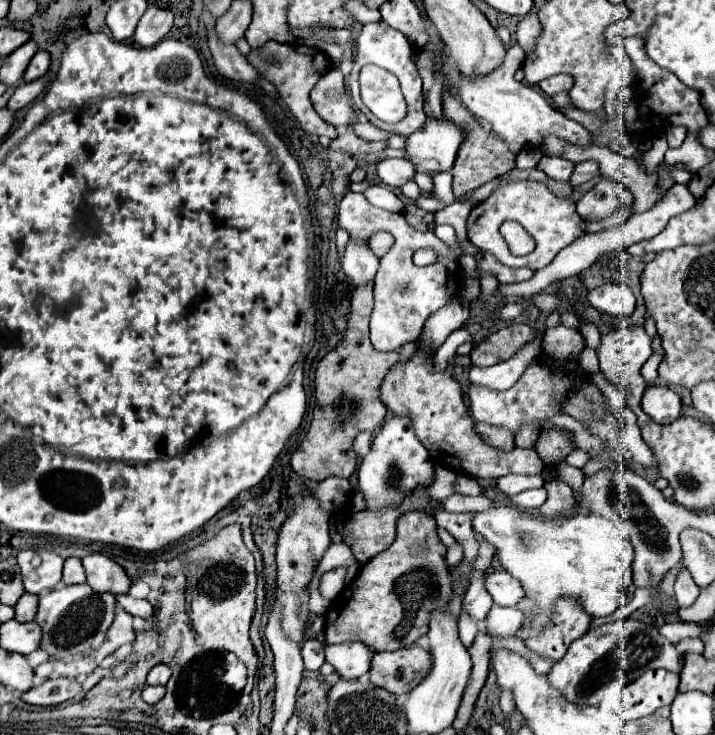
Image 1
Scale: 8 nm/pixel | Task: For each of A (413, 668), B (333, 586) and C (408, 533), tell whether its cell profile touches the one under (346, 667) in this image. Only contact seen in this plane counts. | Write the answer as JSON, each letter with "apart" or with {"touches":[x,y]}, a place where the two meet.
{"A":{"touches":[369,663]},"B":"apart","C":{"touches":[352,641]}}

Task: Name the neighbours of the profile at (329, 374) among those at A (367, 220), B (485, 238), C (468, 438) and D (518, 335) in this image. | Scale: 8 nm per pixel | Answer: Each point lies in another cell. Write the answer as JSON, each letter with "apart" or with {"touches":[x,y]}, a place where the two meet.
{"A":{"touches":[368,330]},"B":"apart","C":{"touches":[385,377]},"D":"apart"}

